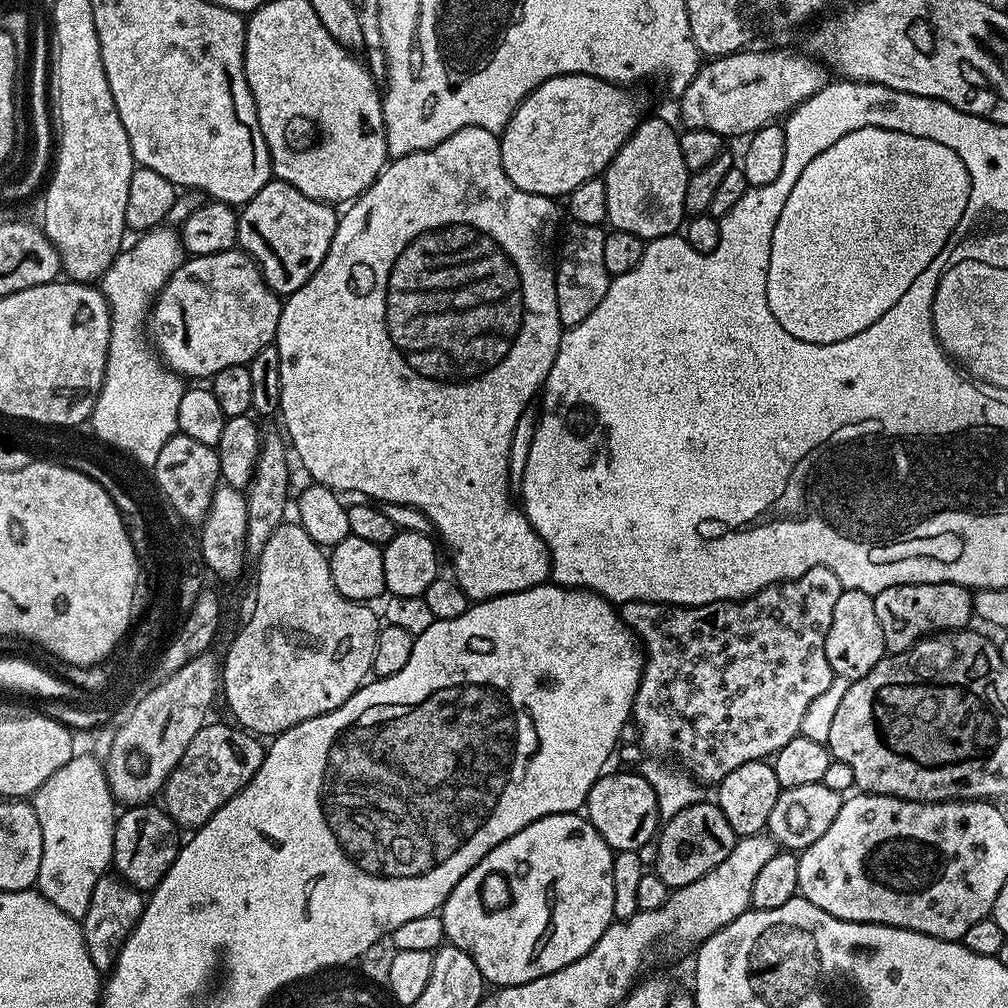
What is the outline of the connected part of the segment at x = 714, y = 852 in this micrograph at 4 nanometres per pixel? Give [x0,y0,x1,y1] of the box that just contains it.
[654,802,737,890]

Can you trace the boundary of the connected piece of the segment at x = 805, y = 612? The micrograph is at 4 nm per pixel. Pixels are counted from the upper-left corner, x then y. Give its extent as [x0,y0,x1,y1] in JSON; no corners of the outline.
[619,566,844,786]

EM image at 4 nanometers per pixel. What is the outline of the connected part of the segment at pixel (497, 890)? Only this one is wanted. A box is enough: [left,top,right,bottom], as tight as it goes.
[438,812,614,988]

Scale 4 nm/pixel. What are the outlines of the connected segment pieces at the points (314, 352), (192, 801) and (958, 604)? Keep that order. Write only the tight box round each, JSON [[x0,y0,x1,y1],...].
[[274,146,562,602],[162,722,266,829],[873,584,973,653]]

